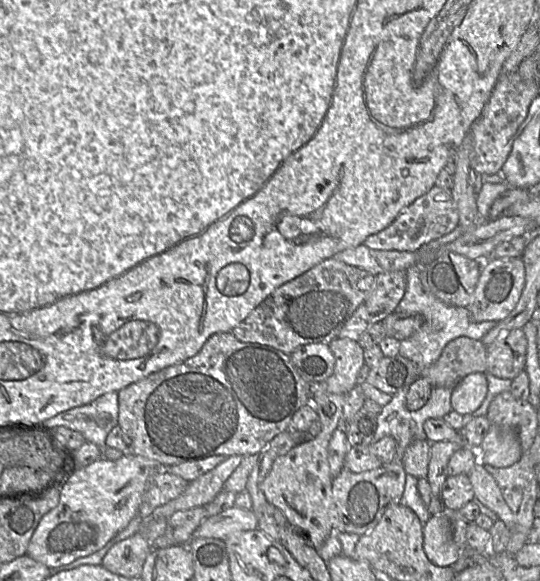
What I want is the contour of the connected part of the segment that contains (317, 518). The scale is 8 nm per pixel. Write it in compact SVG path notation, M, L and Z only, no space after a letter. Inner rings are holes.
M327 392L322 395L312 395L310 403L313 404L321 422L320 433L314 439L304 441L290 449L286 454L279 456L261 483L261 489L267 501L281 510L288 522L304 534L317 550L333 532L333 476L328 463L328 445L334 431L341 427L344 402L345 395L341 394Z

